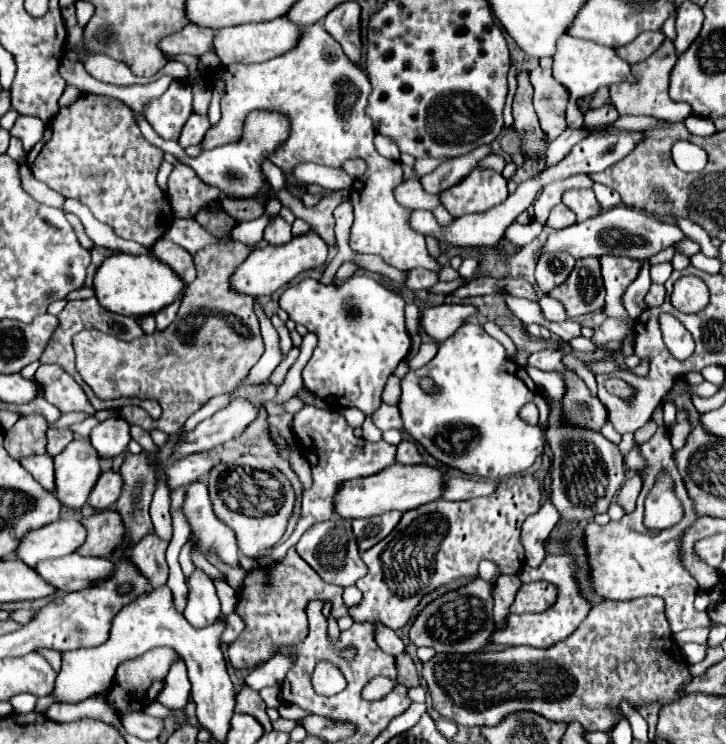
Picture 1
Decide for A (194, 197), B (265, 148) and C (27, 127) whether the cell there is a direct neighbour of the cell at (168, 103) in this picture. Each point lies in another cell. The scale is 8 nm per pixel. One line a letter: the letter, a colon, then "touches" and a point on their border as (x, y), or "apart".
A: apart
B: touches (155, 131)
C: apart

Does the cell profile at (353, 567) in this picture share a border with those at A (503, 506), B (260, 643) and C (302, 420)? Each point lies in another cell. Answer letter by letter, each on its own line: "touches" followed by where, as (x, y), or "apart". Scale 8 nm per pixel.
A: touches (366, 569)
B: touches (315, 570)
C: touches (312, 526)

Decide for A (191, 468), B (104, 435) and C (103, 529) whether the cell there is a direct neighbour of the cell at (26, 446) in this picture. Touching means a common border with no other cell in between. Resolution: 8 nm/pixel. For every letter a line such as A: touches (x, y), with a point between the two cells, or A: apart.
A: apart
B: apart
C: apart

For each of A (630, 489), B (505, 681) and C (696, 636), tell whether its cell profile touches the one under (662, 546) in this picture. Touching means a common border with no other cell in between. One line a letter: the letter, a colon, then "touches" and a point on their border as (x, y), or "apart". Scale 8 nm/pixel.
A: touches (638, 494)
B: touches (644, 596)
C: touches (690, 629)

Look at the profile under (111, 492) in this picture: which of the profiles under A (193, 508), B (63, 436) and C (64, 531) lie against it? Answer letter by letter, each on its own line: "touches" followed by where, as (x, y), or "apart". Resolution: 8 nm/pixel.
A: apart
B: apart
C: apart

